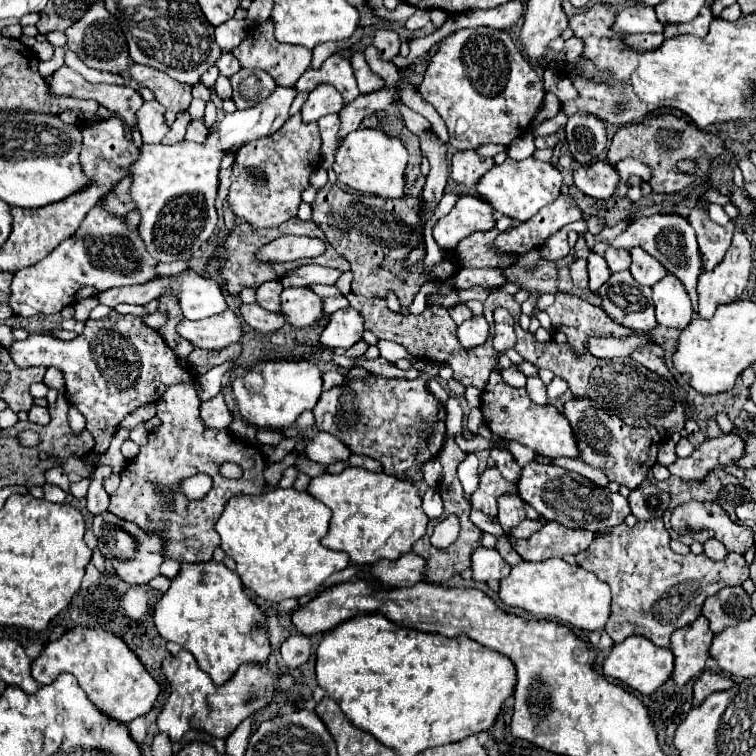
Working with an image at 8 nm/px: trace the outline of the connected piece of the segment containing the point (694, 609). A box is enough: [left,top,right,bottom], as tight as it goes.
[576,518,748,648]

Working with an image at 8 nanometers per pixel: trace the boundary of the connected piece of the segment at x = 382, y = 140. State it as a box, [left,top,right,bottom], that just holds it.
[334,128,408,199]

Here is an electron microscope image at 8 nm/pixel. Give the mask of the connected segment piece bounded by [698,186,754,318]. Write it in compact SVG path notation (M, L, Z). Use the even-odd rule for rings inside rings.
M730 186L730 192L732 192L732 204L738 206L740 210L740 218L736 222L736 230L734 230L734 240L732 240L732 246L728 248L722 264L718 264L714 270L710 272L702 272L700 274L700 280L698 280L698 302L700 302L700 308L698 308L698 314L700 318L712 318L716 308L722 306L722 304L730 304L734 300L738 300L748 284L748 278L750 278L750 242L744 234L744 222L754 214L754 208L752 204L748 202L748 192L736 188L736 186Z

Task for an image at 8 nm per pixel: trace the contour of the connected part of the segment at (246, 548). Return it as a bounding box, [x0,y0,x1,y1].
[214,488,350,602]

